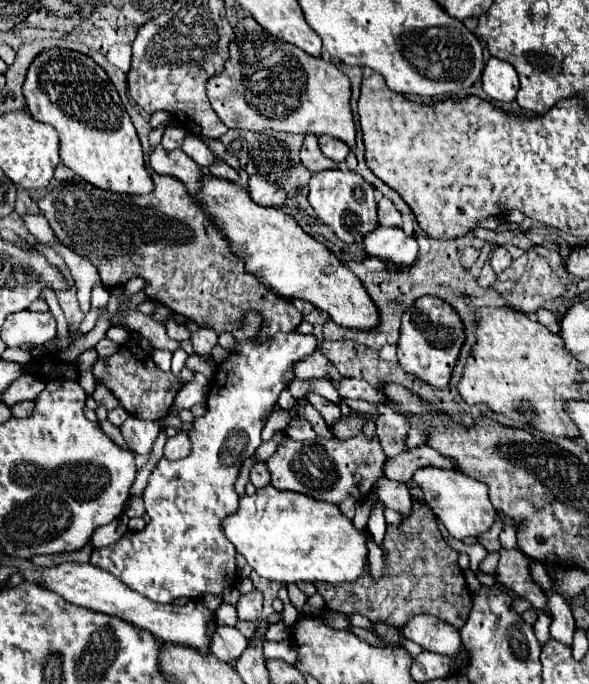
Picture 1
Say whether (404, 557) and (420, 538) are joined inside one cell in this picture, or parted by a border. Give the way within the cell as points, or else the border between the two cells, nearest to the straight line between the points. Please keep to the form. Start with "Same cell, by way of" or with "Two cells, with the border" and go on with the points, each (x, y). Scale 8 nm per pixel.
Same cell, by way of (413, 550)

